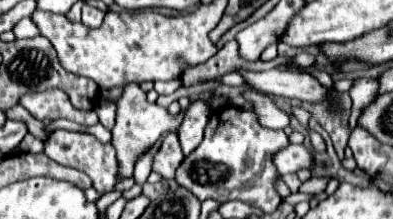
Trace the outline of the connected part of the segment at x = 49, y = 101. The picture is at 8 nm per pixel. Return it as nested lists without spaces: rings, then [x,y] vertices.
[[[49,89],[43,93],[29,93],[19,101],[33,117],[63,117],[79,125],[95,125],[95,111],[79,111],[69,103],[69,97],[61,89]]]

